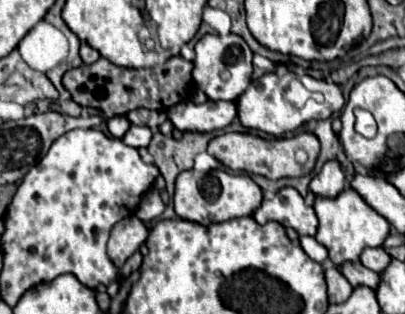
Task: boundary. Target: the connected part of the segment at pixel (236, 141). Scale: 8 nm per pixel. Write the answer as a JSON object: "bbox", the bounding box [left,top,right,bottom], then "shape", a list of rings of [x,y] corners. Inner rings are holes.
{"bbox":[208,133,320,179],"shape":[[[224,133],[220,137],[214,137],[208,145],[208,153],[216,157],[222,165],[230,167],[232,171],[244,171],[252,175],[262,175],[268,179],[282,179],[282,177],[304,177],[312,173],[318,153],[320,153],[320,141],[312,133],[298,133],[294,137],[282,137],[282,139],[262,139],[254,137],[250,133]],[[304,151],[306,161],[298,161],[296,153]]]}

